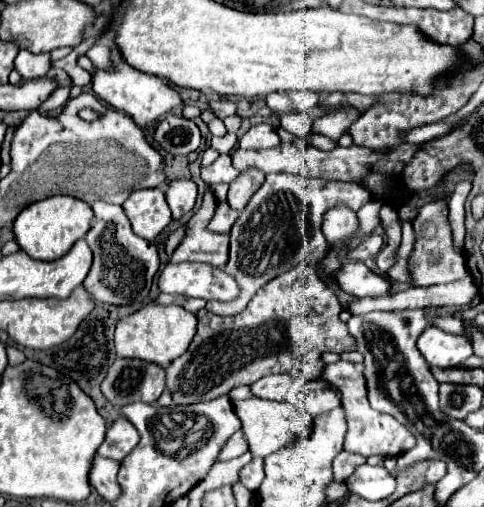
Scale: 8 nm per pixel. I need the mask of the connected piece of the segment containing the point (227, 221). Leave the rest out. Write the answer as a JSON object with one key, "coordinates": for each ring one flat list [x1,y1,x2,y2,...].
{"coordinates":[[221,201,221,203,217,203,217,207,215,207,215,215,213,215,211,223,209,223,209,231,227,235,237,217,239,217,239,213,233,211,233,209,227,205,227,201]]}

